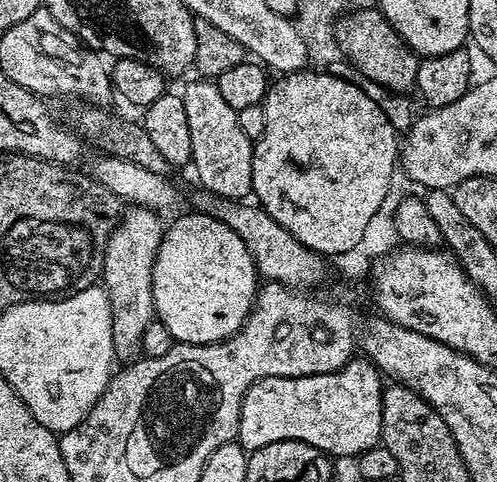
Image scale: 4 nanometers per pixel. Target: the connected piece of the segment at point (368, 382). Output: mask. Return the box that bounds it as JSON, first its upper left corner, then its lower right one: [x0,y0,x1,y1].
[237,361,385,460]

